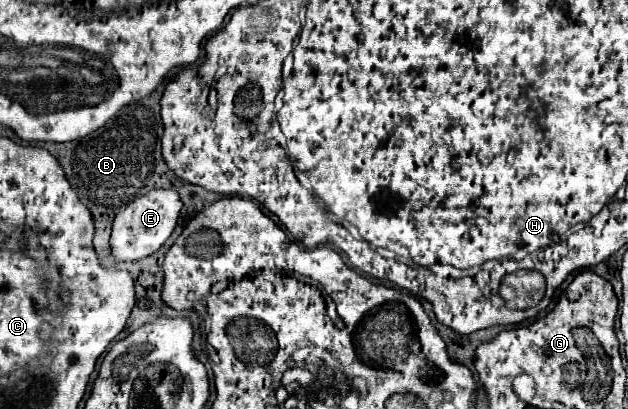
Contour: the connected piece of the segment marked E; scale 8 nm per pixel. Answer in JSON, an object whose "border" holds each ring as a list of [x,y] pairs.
{"border":[[[157,188],[127,204],[127,208],[119,212],[113,222],[113,232],[111,232],[113,256],[125,262],[125,260],[141,260],[157,252],[175,230],[175,224],[181,218],[181,210],[183,210],[181,196],[173,188]]]}

